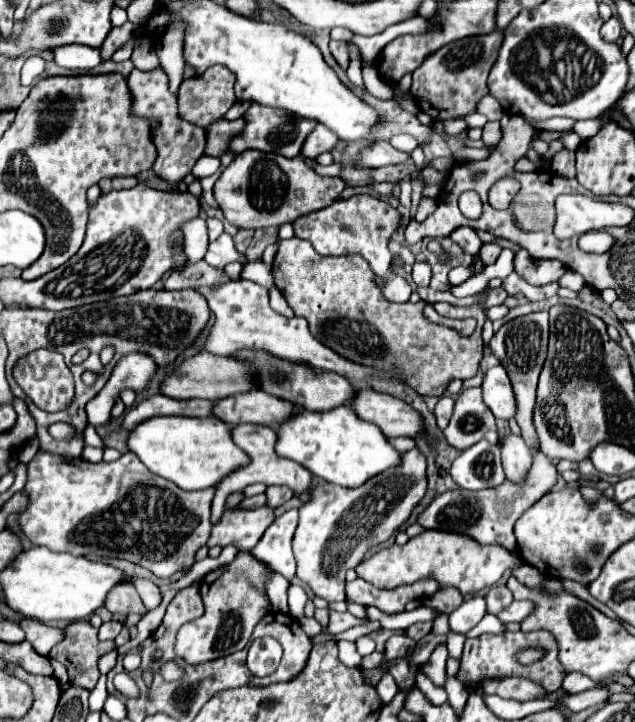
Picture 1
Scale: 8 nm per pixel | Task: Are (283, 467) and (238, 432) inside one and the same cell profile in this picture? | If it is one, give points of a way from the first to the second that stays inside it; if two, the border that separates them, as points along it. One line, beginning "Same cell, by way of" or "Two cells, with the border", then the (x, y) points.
Same cell, by way of (260, 444)

